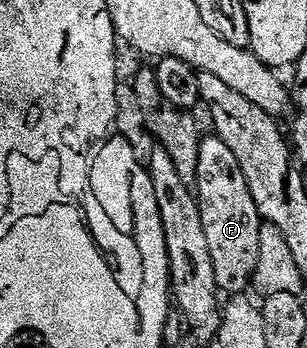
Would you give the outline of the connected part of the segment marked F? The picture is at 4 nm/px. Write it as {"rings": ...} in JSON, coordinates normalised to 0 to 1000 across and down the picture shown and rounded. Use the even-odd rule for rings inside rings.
{"rings":[[[704,385],[671,388],[648,420],[648,477],[635,532],[642,589],[700,761],[700,810],[723,842],[785,845],[821,819],[831,753],[844,753],[844,672],[853,629],[818,569],[805,511],[779,489],[779,463],[752,443],[752,420]]]}

